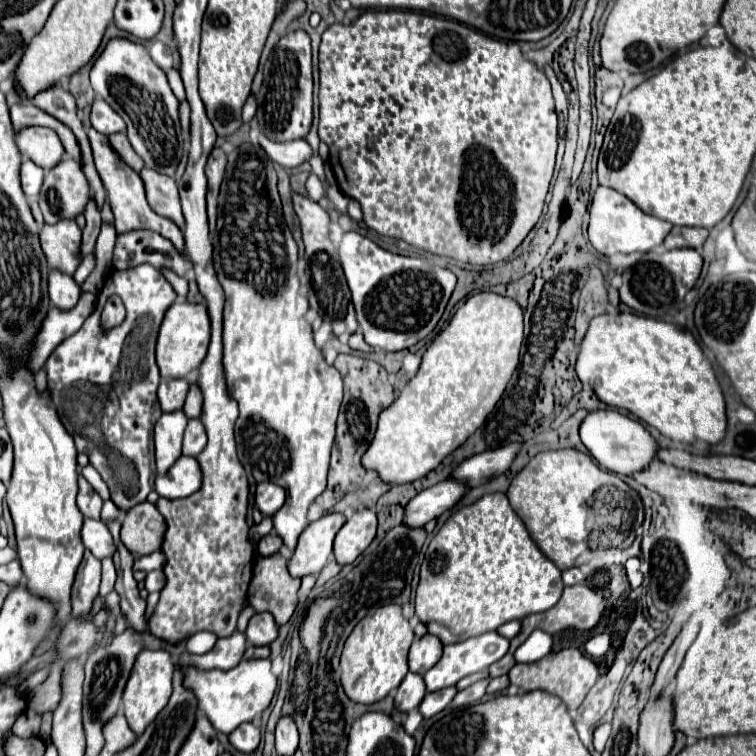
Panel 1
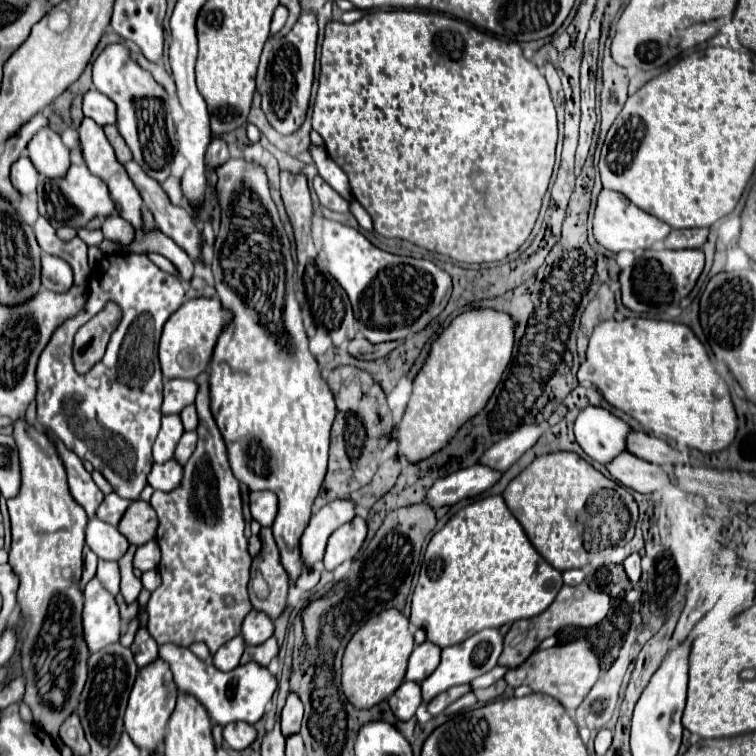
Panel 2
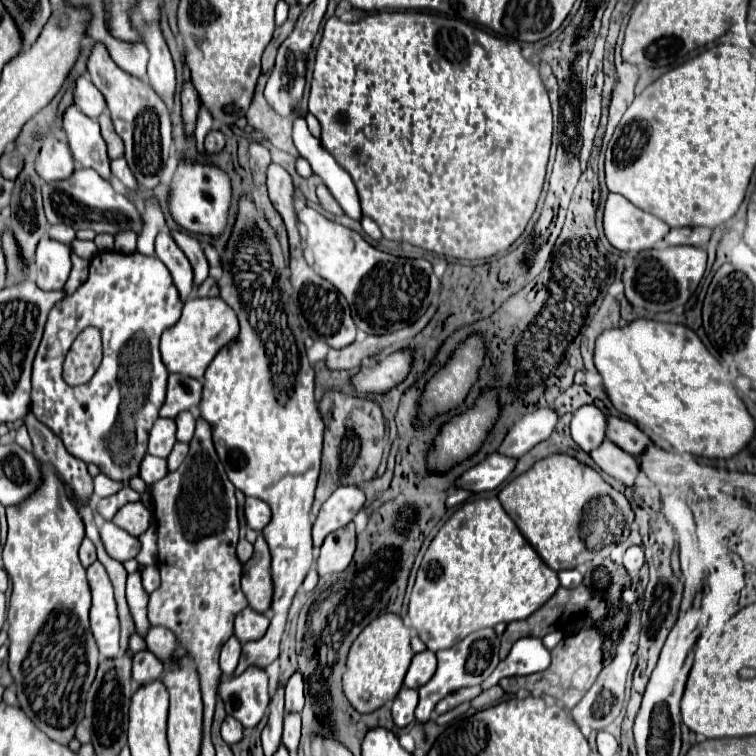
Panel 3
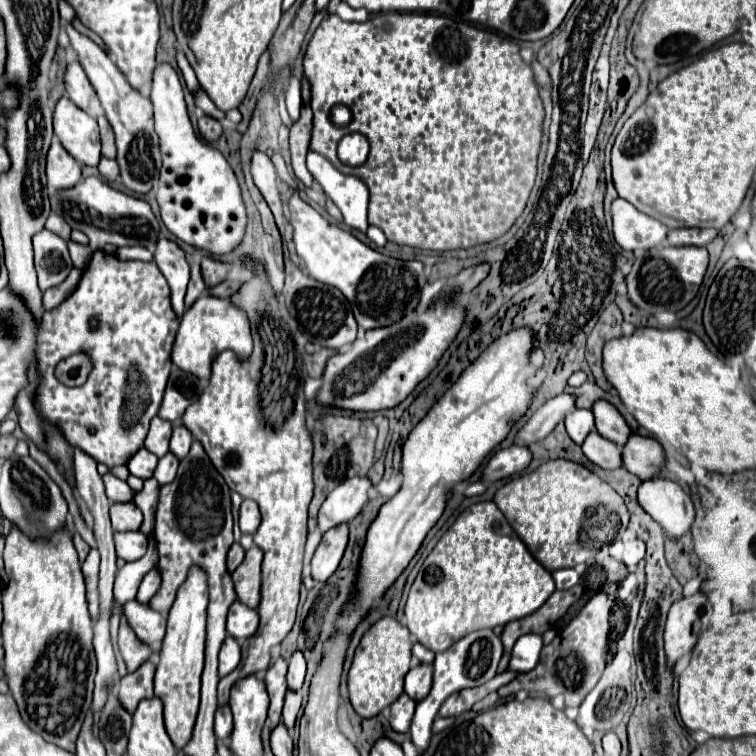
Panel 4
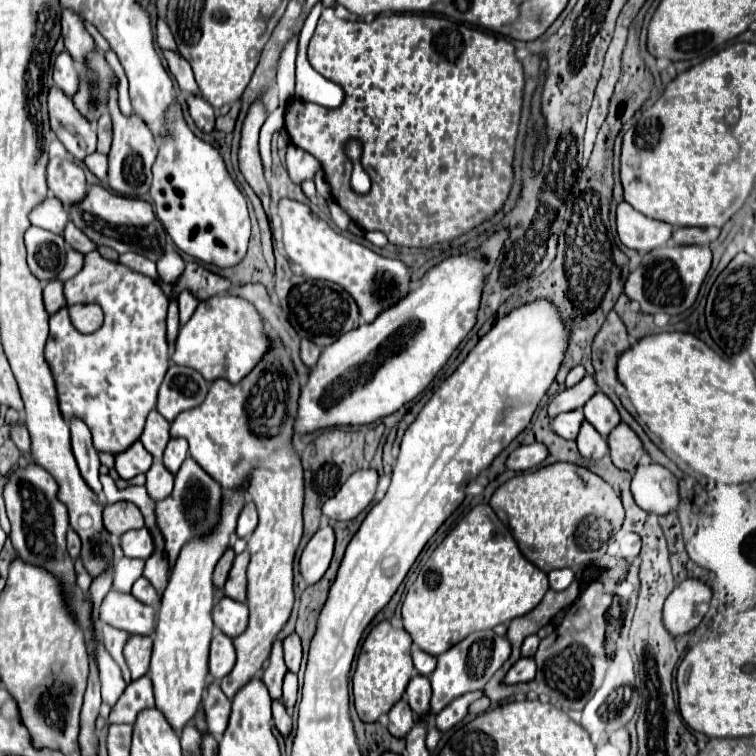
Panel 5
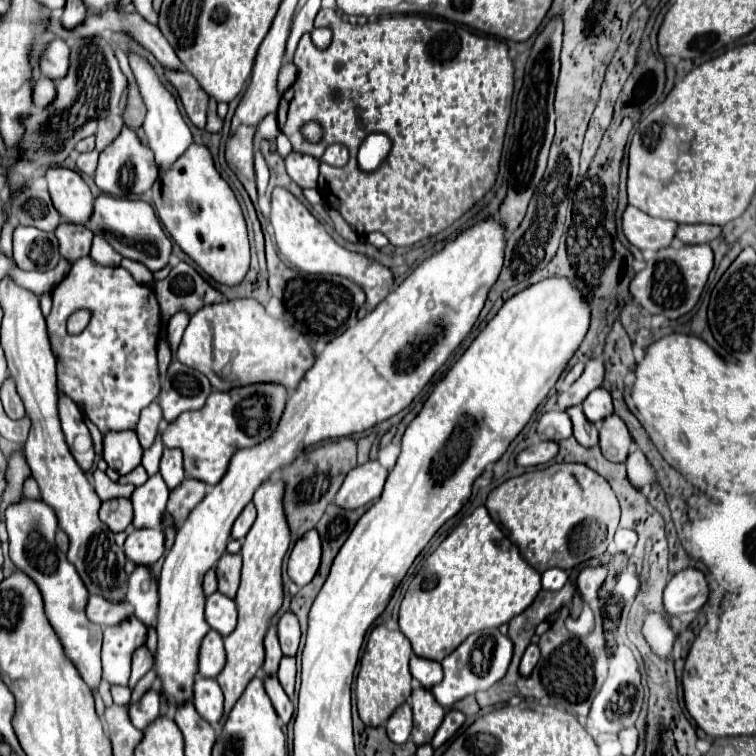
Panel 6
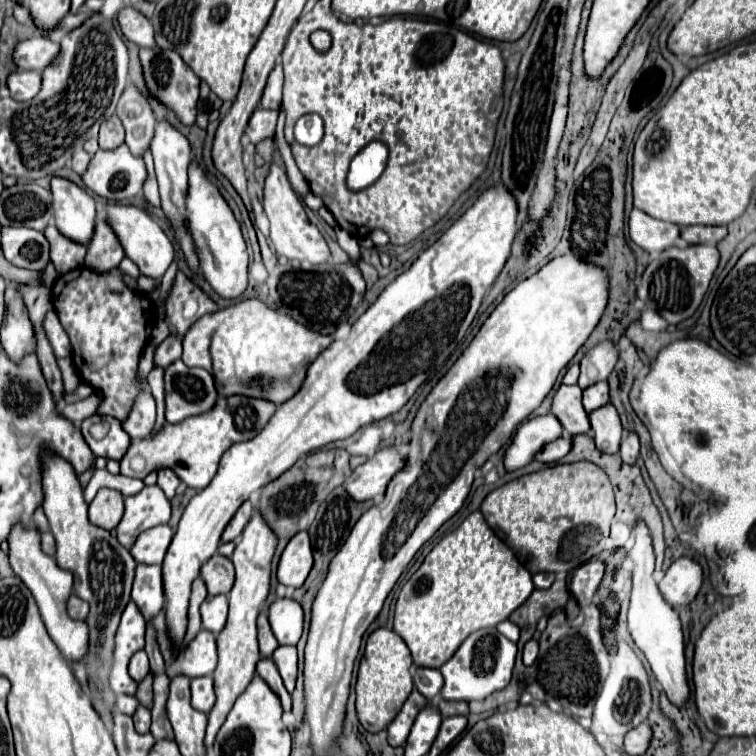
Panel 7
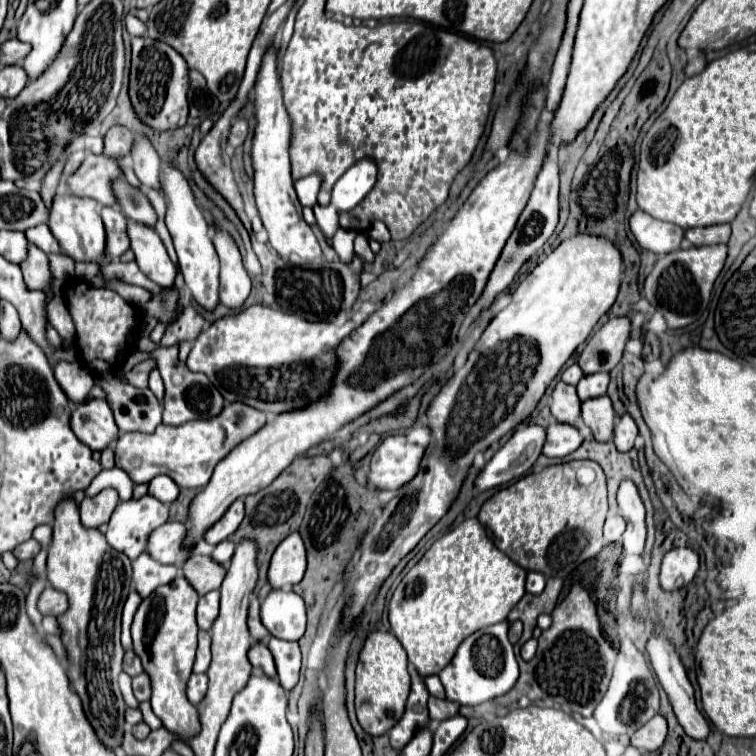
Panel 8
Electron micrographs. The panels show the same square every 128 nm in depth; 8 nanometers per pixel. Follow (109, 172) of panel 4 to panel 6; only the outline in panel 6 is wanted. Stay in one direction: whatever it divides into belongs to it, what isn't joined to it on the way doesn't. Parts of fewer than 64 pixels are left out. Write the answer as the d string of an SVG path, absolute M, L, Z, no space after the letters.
M92 150L92 152L80 154L80 156L78 156L78 160L76 160L76 164L78 164L78 170L80 170L80 172L86 172L86 174L94 176L96 166L98 166L98 152L96 152L96 150Z

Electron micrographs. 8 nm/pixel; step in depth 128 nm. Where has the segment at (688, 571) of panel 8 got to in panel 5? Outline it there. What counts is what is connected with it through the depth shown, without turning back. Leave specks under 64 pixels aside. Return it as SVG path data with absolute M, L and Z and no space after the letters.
M684 580L680 582L664 604L664 628L670 636L680 638L692 632L710 608L712 590L700 580Z

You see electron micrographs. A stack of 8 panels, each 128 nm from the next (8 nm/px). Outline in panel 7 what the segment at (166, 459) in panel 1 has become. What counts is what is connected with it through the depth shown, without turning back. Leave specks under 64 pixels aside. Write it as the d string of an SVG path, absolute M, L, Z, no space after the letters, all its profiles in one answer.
M144 392L140 400L136 400L136 408L132 408L128 420L122 424L134 442L140 442L150 436L156 422L156 402L150 392Z

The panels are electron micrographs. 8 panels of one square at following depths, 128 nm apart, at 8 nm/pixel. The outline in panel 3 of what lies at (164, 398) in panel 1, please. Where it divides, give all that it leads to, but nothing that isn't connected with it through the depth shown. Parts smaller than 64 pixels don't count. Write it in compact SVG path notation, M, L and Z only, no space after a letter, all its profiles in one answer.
M170 374L166 402L160 408L160 416L176 418L180 412L200 404L200 396L202 396L202 384L198 380L182 374Z

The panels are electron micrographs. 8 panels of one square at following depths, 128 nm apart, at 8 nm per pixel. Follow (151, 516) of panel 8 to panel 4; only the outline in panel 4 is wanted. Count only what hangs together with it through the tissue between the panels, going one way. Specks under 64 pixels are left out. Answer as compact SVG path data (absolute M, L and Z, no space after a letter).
M168 452L166 456L160 458L160 462L158 462L158 466L156 466L156 472L154 472L154 478L156 478L160 484L168 484L168 482L174 480L176 470L178 470L178 458L176 458L172 452Z

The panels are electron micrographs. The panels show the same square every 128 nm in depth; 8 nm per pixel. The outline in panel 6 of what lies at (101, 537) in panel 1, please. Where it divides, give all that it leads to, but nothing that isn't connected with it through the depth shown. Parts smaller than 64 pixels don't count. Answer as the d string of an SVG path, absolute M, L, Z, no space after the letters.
M132 528L124 542L124 554L138 566L148 566L164 554L164 534L160 528Z

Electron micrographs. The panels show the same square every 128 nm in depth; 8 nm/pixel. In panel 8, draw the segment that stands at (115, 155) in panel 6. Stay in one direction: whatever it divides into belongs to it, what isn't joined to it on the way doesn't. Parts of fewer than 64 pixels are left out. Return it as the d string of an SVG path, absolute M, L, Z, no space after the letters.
M88 154L82 166L68 178L68 188L76 196L92 198L102 206L114 206L114 180L122 178L120 158L104 154Z

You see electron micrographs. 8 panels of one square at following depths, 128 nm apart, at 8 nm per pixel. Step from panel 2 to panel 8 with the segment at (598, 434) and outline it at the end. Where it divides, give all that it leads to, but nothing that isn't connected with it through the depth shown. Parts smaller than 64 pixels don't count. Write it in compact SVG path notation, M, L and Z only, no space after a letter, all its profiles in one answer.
M520 424L508 442L494 454L476 478L478 490L490 490L526 474L542 454L546 428L538 424Z

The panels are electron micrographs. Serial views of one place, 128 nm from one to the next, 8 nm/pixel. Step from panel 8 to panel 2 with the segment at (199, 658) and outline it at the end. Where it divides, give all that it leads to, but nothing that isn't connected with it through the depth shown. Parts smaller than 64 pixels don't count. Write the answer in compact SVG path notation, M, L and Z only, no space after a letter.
M236 636L232 640L228 640L214 656L212 656L212 664L218 670L234 670L240 662L240 656L244 652L244 640L242 636Z

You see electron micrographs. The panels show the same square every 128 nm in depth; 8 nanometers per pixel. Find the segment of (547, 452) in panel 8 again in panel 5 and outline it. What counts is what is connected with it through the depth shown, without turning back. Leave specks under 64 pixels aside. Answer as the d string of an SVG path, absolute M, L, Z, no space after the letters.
M534 442L528 446L518 446L514 452L510 452L510 456L506 460L506 468L514 470L514 472L530 470L530 468L538 466L546 456L548 456L546 446L540 442Z

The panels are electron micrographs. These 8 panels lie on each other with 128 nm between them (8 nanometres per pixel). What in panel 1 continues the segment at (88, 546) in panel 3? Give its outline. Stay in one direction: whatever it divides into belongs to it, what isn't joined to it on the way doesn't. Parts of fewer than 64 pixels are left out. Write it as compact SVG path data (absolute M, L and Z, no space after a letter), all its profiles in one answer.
M86 550L72 586L72 616L82 616L92 610L100 594L100 578L100 560Z

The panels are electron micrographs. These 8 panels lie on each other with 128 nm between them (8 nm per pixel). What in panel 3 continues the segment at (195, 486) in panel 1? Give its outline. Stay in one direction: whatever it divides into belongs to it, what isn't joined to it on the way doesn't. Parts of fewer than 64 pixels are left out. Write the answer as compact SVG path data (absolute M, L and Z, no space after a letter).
M150 454L144 456L144 464L140 466L140 478L148 486L162 480L166 474L168 474L168 464L162 458L156 458L156 456L150 456Z

